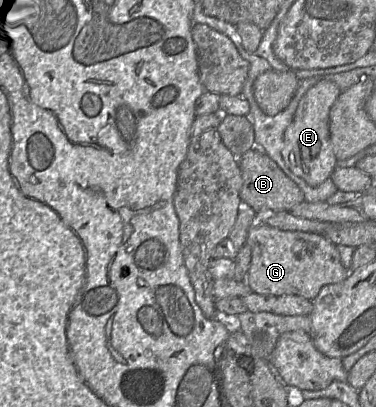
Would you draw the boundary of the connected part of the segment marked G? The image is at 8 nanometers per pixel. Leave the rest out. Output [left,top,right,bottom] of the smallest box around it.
[244,223,350,301]

